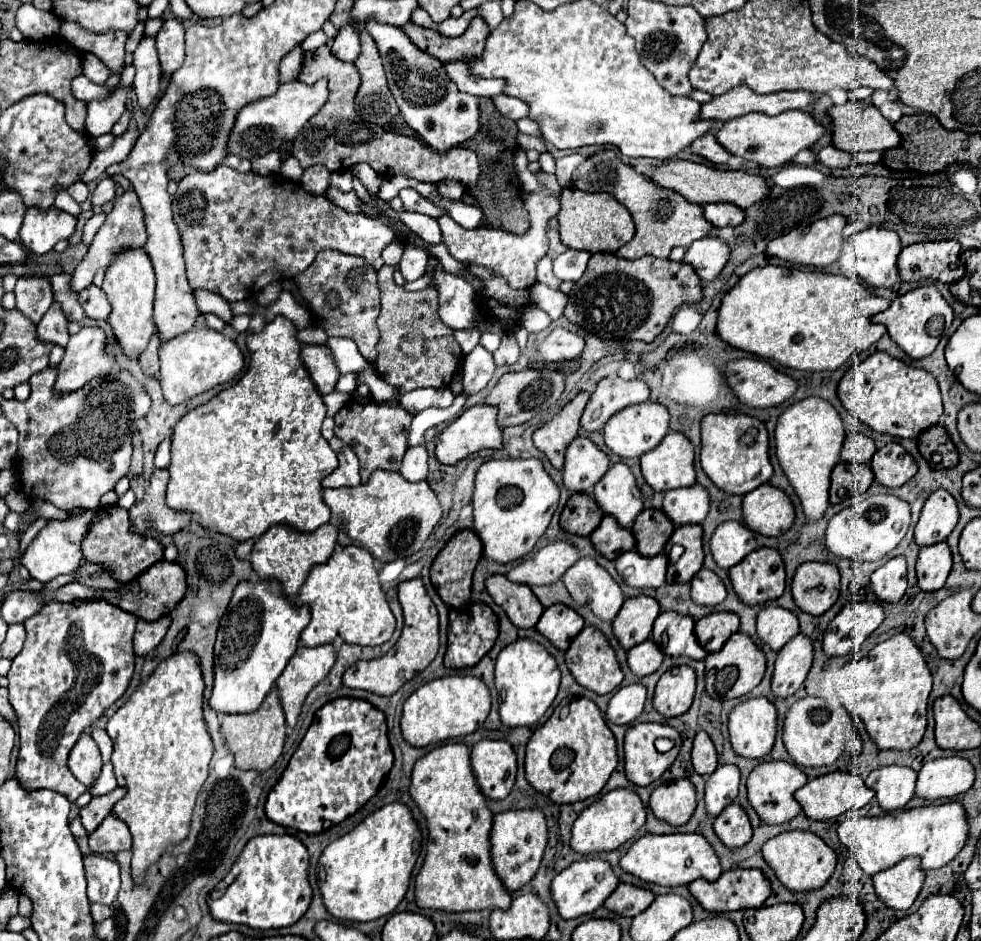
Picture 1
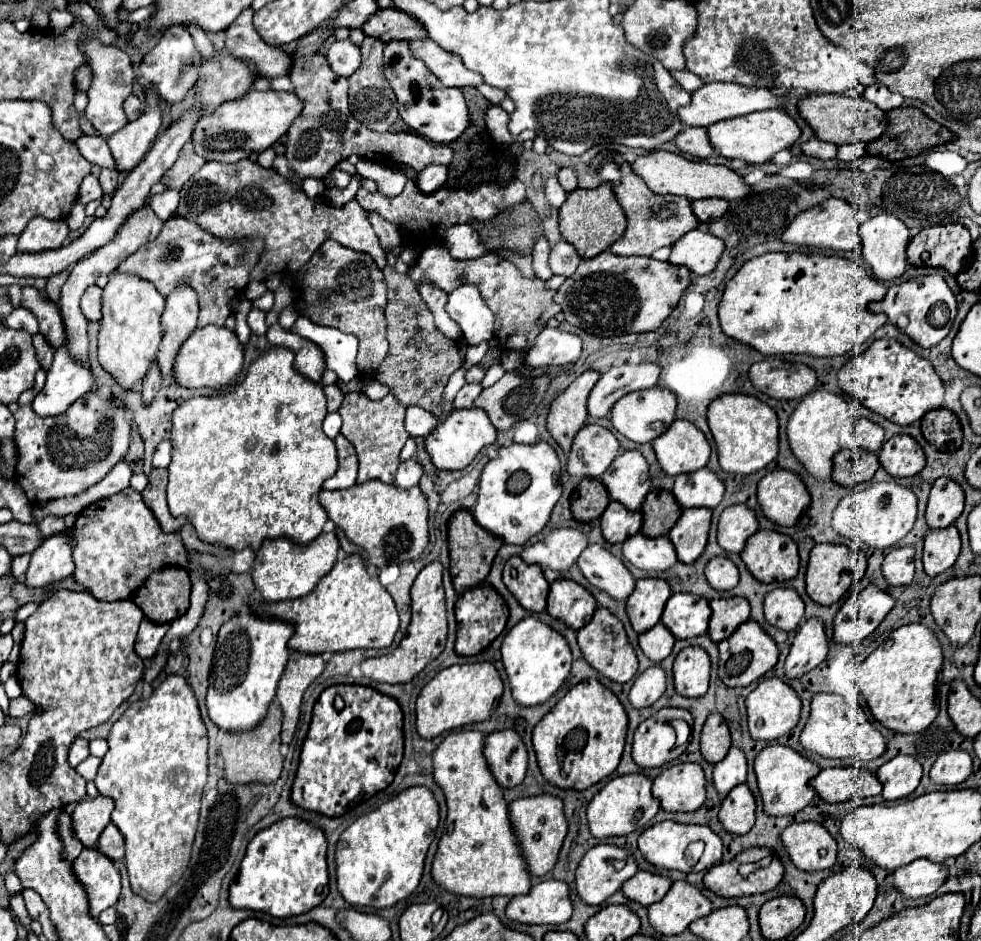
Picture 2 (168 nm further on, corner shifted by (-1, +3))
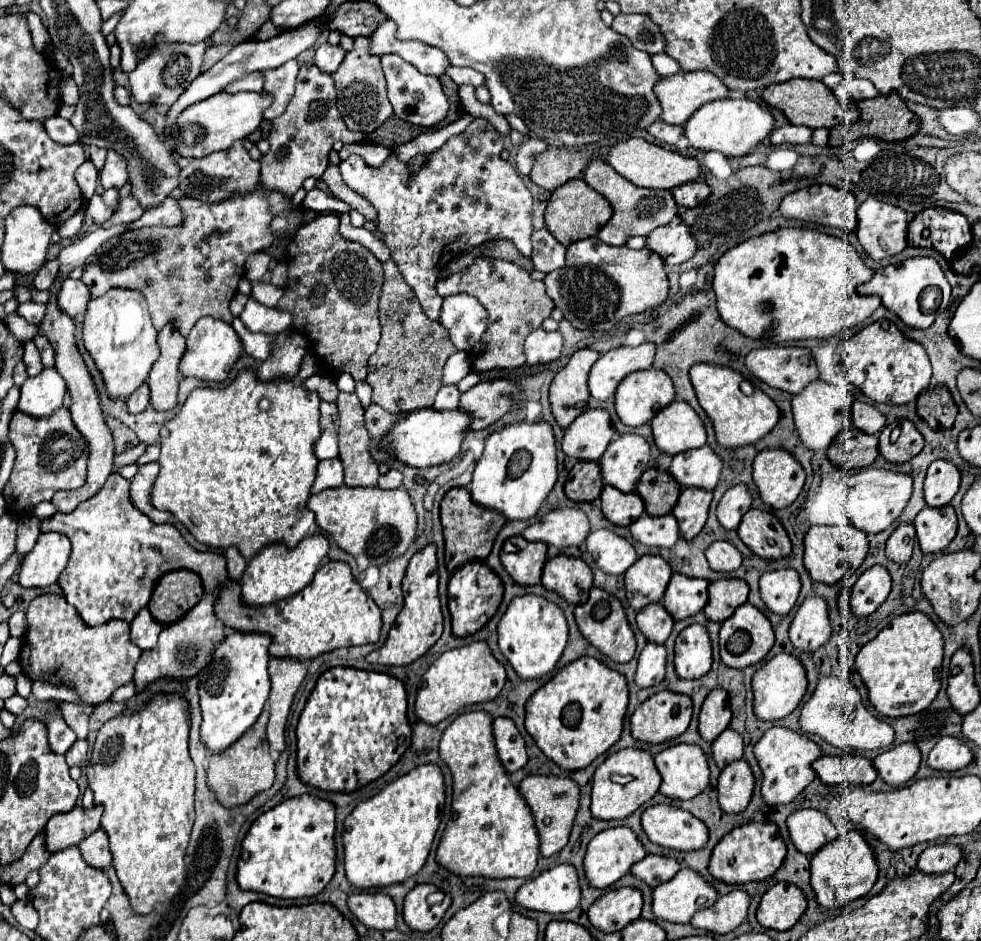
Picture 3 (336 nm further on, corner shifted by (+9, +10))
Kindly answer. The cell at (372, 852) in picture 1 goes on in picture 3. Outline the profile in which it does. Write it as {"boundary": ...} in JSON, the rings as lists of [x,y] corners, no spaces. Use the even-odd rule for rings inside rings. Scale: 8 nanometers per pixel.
{"boundary":[[[423,764],[413,768],[409,774],[391,782],[385,790],[373,798],[357,804],[357,808],[345,820],[343,844],[345,844],[345,872],[353,886],[357,888],[381,888],[405,882],[415,876],[431,850],[433,838],[439,828],[439,808],[445,804],[445,778],[437,764]]]}

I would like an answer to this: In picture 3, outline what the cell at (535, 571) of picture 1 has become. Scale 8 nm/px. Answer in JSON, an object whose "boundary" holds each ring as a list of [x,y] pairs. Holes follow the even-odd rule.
{"boundary":[[[557,508],[523,530],[523,538],[547,542],[557,548],[577,546],[589,534],[589,520],[579,508]]]}

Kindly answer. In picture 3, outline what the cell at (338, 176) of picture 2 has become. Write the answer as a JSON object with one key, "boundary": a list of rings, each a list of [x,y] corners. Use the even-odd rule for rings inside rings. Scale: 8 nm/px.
{"boundary":[[[483,128],[471,136],[449,138],[417,170],[397,160],[393,152],[377,168],[367,166],[357,154],[339,164],[345,184],[377,210],[377,228],[389,244],[391,258],[431,320],[439,320],[443,302],[435,288],[437,278],[462,252],[491,240],[513,240],[523,256],[531,256],[531,192],[515,168],[501,158],[501,150],[503,136],[495,128]]]}

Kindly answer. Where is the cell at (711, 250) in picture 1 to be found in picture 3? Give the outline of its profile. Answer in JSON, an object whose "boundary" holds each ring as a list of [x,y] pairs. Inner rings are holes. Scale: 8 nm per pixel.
{"boundary":[[[679,222],[659,226],[653,232],[649,232],[645,236],[645,246],[657,252],[663,258],[663,262],[669,266],[683,264],[697,250],[697,242],[693,240],[691,232]]]}

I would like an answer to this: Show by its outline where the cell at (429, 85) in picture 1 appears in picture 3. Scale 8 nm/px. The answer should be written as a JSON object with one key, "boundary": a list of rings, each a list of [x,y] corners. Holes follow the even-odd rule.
{"boundary":[[[393,54],[383,56],[381,66],[383,66],[385,80],[387,80],[389,102],[393,104],[393,110],[399,118],[403,118],[411,124],[417,124],[417,126],[435,126],[437,122],[441,122],[447,116],[449,102],[443,94],[439,78],[421,74],[413,64],[405,62],[405,60],[401,60],[399,56],[393,56]]]}

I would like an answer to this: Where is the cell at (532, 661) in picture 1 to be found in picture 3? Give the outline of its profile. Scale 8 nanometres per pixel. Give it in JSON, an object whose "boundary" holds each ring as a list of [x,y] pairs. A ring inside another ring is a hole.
{"boundary":[[[537,594],[513,598],[507,612],[499,620],[497,630],[499,630],[499,648],[503,656],[511,662],[511,666],[523,680],[541,678],[549,670],[553,670],[553,666],[563,654],[569,632],[563,610],[555,602]]]}

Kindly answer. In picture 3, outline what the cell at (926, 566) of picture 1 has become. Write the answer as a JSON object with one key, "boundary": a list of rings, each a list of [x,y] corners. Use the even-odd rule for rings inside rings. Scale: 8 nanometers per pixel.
{"boundary":[[[951,504],[941,508],[925,506],[915,518],[915,530],[923,552],[939,552],[957,534],[957,514]]]}

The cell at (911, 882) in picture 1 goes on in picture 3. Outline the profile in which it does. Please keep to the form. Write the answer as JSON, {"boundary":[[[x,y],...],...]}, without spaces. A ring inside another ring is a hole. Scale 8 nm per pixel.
{"boundary":[[[935,844],[921,852],[917,870],[923,874],[943,874],[951,872],[961,860],[961,846],[957,844]]]}

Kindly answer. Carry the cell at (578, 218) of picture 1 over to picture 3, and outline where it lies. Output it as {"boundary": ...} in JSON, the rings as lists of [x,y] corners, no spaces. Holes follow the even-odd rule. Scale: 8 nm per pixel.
{"boundary":[[[577,178],[553,190],[545,210],[545,224],[547,224],[547,230],[555,236],[555,240],[559,240],[563,246],[569,246],[577,240],[595,236],[599,228],[607,224],[607,220],[611,218],[611,212],[613,212],[611,204],[599,192],[595,192],[585,180]]]}

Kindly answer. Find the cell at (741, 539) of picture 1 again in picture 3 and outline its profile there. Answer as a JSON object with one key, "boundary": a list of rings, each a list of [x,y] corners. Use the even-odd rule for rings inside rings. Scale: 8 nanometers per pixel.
{"boundary":[[[737,484],[729,488],[719,506],[717,506],[717,518],[725,530],[735,530],[743,518],[743,514],[751,508],[753,496],[745,484]]]}

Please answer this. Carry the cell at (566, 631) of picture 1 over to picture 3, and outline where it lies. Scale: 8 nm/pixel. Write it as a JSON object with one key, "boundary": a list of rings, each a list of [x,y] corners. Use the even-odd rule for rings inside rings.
{"boundary":[[[559,554],[547,560],[541,580],[547,590],[555,590],[569,604],[581,604],[593,586],[593,572],[585,560]]]}

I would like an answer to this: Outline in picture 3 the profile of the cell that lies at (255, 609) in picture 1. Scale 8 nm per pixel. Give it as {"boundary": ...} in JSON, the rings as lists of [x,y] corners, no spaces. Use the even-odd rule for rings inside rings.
{"boundary":[[[229,632],[227,638],[213,652],[213,662],[199,684],[201,698],[201,742],[211,754],[225,752],[235,744],[245,730],[249,730],[259,718],[269,696],[269,648],[271,640],[265,634],[241,634]]]}

